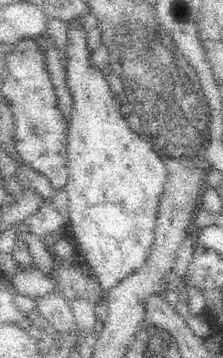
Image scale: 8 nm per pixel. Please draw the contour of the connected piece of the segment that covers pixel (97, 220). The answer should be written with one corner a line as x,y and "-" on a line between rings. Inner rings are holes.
83,17
72,18
70,20
66,20
67,27
67,40
66,40
66,48
62,48
66,54
66,62
64,62
64,72
66,72
66,84
68,85
68,90
70,92
70,96
72,96
72,111
70,112
70,121
69,127
67,130
68,134
68,150
67,150
67,170
68,170
68,182
65,186
65,191
67,192
68,202
69,202
69,218
71,220
71,226
74,230
77,246
79,247
78,252
83,254
83,257
88,261
88,264
93,268
96,278
100,283
102,290
107,290
112,286
112,284
116,284
120,278
124,275
128,275
132,273
136,268
144,265
144,260
146,258
146,254
150,252
150,246
152,244
154,235
153,228
155,224
155,216
158,210
158,204
160,200
160,194
162,194
162,184
164,184
164,180
166,180
167,170
166,165
163,163
161,156
154,150
154,148
143,138
142,132
136,133
132,128
130,128
130,124
126,119
128,116
124,116
122,114
122,108
124,105
116,101
116,97
118,97
114,92
112,92
112,88
110,88
110,84
108,84
108,80
106,79
107,72
103,69
102,66
98,66
93,61
93,52
95,49
90,48
88,46
88,32
90,29
85,27
85,22
83,22

